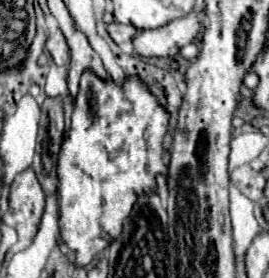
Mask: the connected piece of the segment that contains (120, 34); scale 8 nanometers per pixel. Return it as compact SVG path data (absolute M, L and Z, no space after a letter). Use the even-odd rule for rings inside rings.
M111 23L107 29L109 29L109 35L113 37L113 41L119 43L119 45L125 43L125 41L135 39L135 35L137 35L137 29L135 29L135 27L121 25L121 23Z

